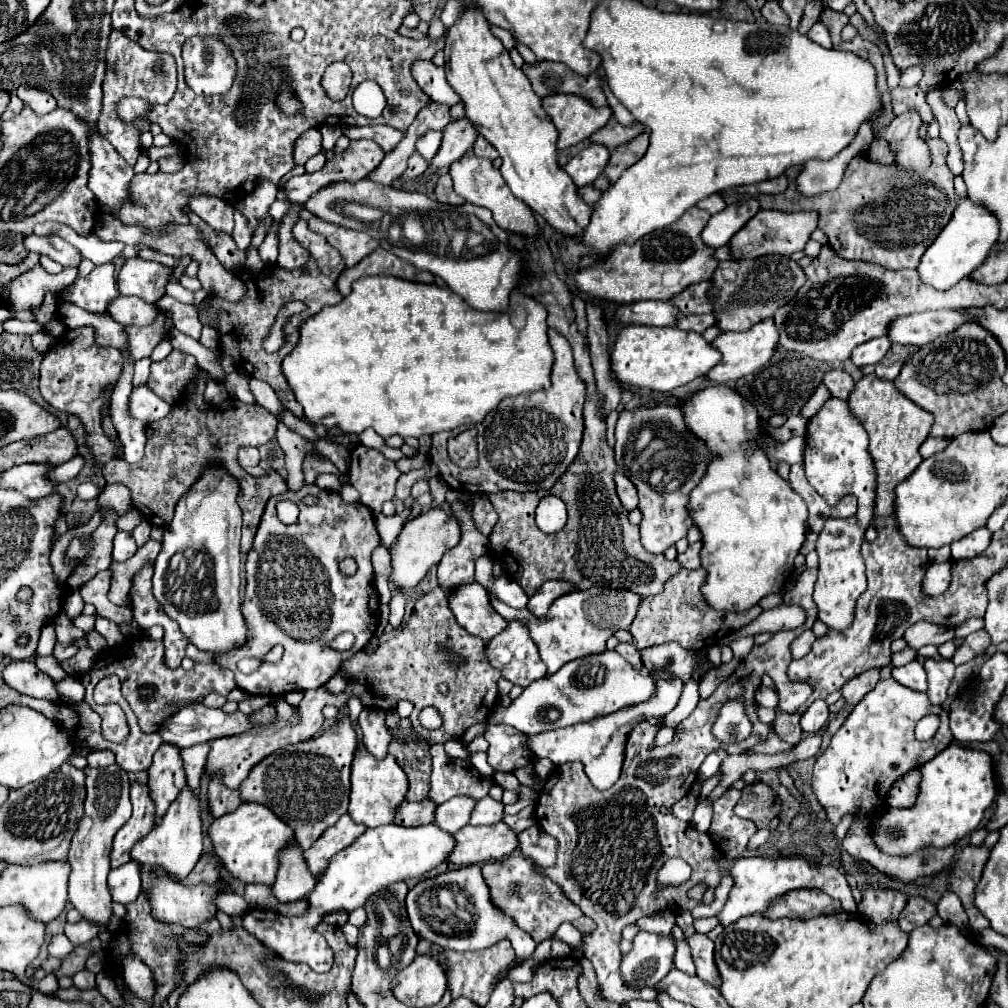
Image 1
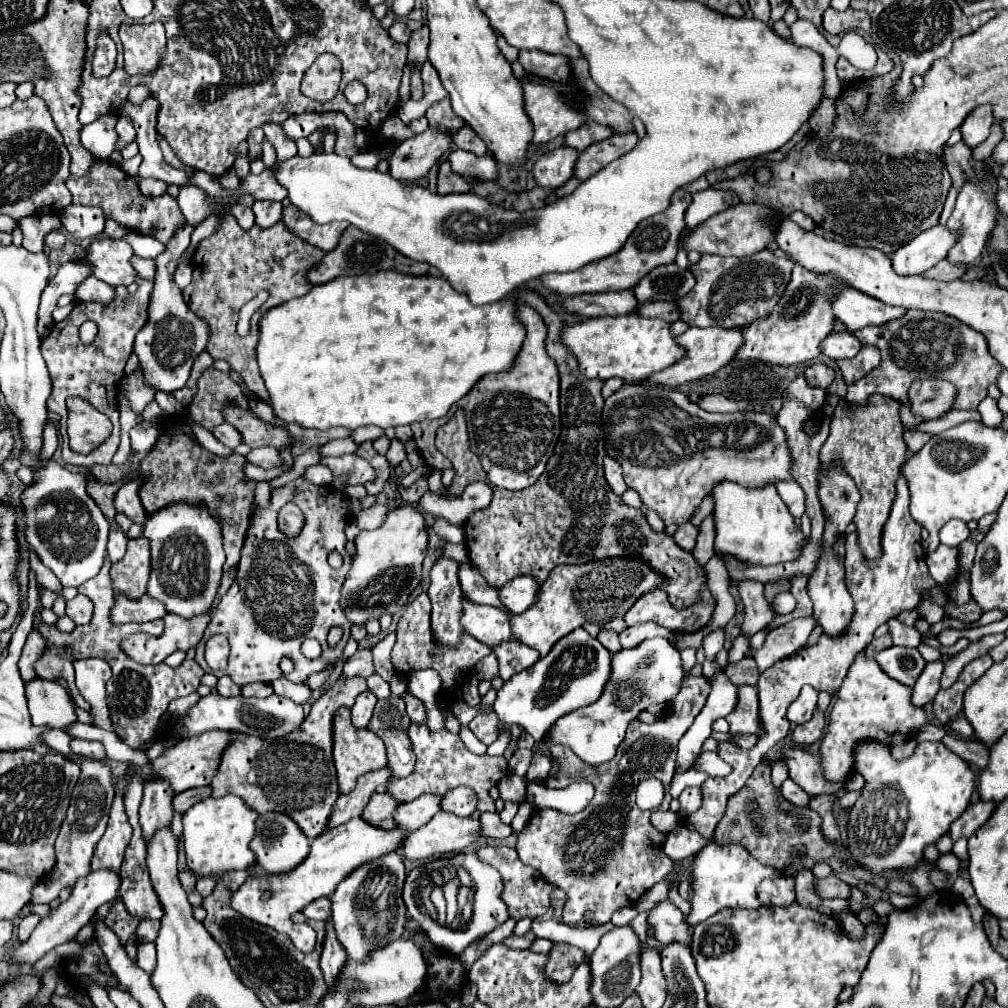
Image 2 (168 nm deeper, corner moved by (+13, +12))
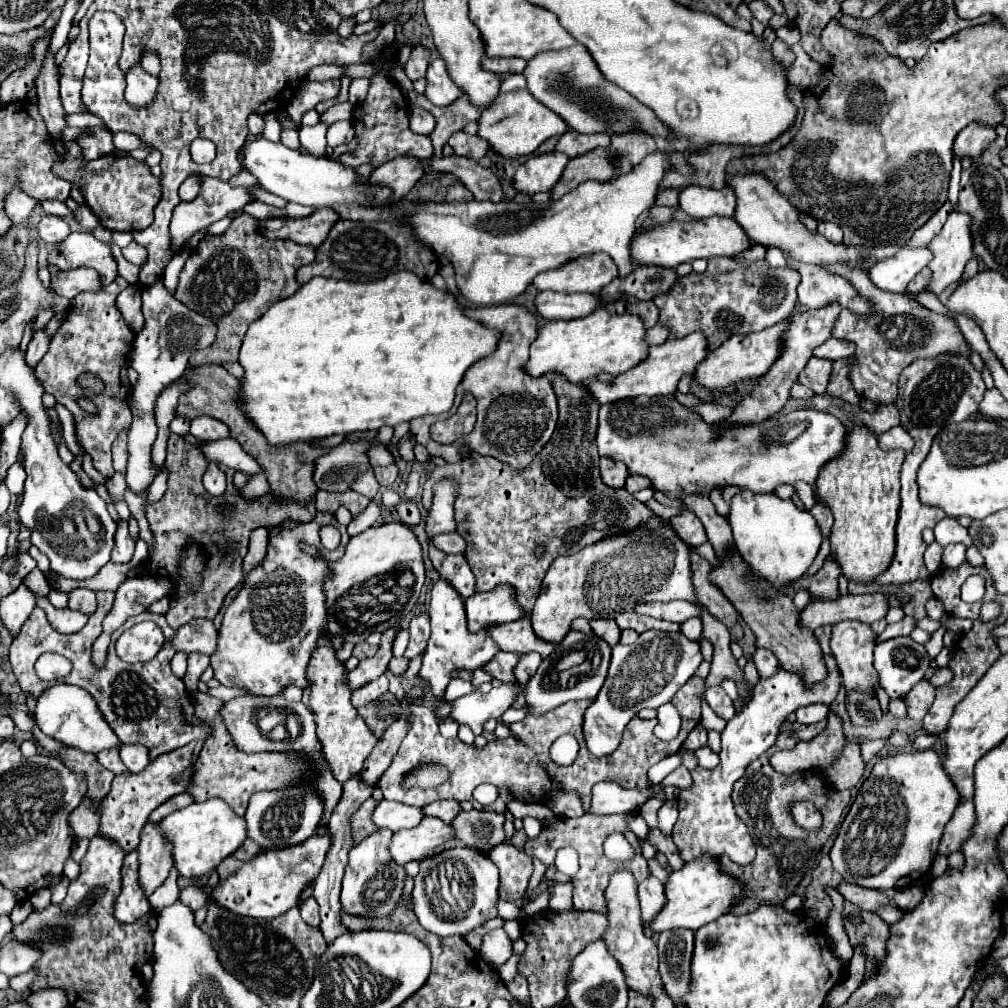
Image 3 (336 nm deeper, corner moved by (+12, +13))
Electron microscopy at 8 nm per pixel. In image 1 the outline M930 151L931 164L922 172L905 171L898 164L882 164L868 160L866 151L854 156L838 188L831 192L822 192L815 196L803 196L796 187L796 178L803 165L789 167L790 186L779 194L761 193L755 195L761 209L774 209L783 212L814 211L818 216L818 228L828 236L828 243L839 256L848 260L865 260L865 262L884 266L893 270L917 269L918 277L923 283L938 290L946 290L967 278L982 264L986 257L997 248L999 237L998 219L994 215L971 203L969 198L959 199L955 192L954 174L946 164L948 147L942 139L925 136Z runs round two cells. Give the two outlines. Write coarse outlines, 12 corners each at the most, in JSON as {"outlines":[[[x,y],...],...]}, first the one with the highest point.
{"outlines":[[[942,139],[922,172],[854,156],[838,188],[755,195],[814,211],[839,256],[918,263],[959,201]],[[959,199],[917,266],[946,290],[997,248],[998,219]]]}

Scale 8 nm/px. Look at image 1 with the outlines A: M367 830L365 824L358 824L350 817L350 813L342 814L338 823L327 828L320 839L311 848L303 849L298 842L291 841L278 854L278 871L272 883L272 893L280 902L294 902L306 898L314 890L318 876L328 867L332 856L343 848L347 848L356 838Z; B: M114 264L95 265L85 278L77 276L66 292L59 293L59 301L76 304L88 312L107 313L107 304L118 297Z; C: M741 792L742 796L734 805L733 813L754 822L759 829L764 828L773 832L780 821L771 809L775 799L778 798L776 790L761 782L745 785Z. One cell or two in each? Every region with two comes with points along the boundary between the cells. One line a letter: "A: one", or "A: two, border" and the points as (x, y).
A: two, border (305, 849), (304, 857), (307, 867), (317, 876)
B: one
C: one

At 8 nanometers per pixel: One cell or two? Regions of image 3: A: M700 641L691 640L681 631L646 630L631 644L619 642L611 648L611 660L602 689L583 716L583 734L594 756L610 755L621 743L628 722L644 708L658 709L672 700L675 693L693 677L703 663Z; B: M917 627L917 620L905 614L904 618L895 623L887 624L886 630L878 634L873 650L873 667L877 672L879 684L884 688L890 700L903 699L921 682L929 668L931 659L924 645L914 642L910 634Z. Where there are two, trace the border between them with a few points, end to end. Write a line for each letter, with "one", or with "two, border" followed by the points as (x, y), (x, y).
A: one
B: two, border (908, 636), (899, 635), (877, 642)

